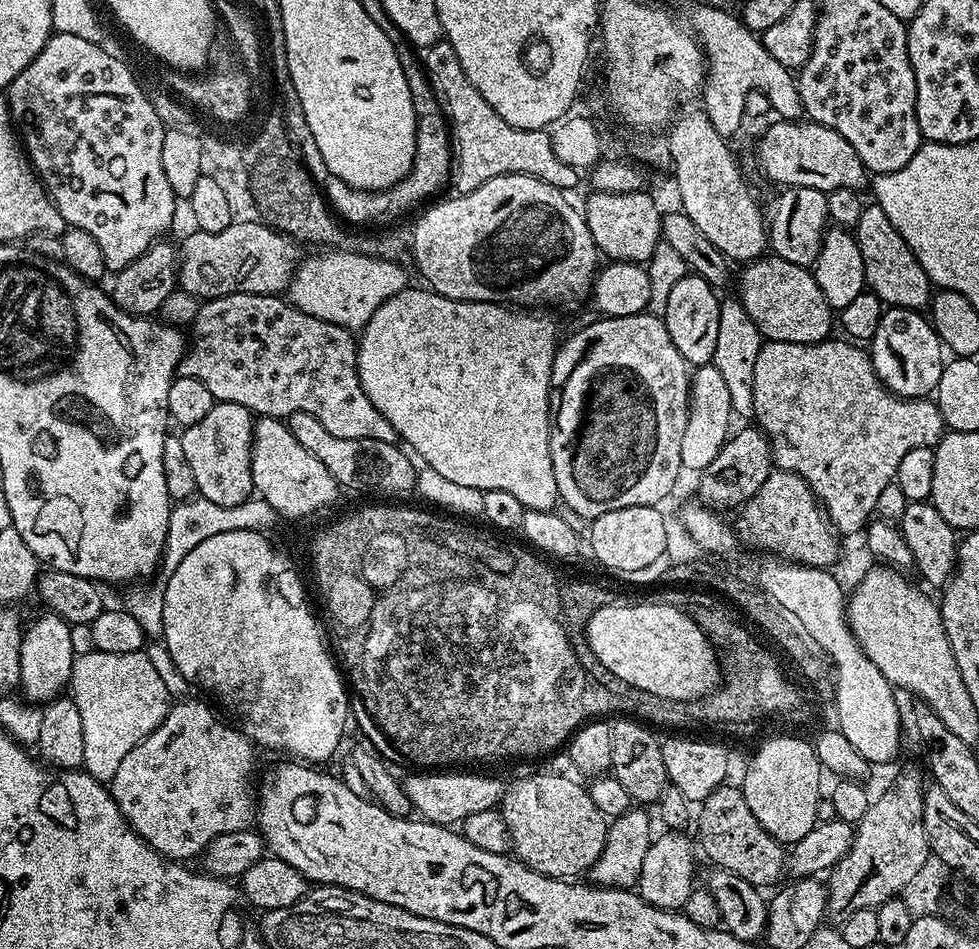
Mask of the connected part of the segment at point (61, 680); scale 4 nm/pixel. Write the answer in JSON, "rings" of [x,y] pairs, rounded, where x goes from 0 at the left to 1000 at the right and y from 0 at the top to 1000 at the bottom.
{"rings":[[[44,647],[33,659],[23,663],[21,672],[21,708],[18,722],[23,737],[45,744],[66,728],[73,714],[76,694],[74,687],[75,659],[68,658],[62,649]]]}

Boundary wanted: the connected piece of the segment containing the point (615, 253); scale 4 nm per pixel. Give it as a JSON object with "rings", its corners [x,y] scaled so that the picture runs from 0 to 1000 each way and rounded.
{"rings":[[[658,200],[644,204],[605,202],[602,211],[594,215],[597,232],[609,260],[616,269],[617,266],[621,269],[622,275],[657,279],[665,274],[668,263],[675,257],[676,219],[670,216],[668,208],[660,203]]]}

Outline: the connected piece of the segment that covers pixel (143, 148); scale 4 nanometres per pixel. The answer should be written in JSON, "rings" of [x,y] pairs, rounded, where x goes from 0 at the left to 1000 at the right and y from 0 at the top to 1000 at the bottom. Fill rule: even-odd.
{"rings":[[[57,34],[47,44],[47,48],[43,48],[39,61],[35,61],[35,65],[31,65],[31,70],[27,70],[27,74],[22,74],[18,82],[14,82],[14,86],[6,95],[6,104],[8,117],[12,120],[13,132],[22,144],[22,155],[29,170],[33,173],[33,180],[40,185],[46,202],[63,226],[66,237],[88,242],[88,247],[93,247],[96,255],[104,259],[106,280],[111,288],[120,289],[127,281],[133,280],[138,273],[168,249],[166,244],[175,238],[176,231],[180,228],[180,215],[182,215],[182,209],[178,200],[174,200],[174,192],[170,192],[170,182],[165,179],[165,145],[170,138],[170,131],[158,120],[157,112],[152,105],[152,98],[143,94],[138,78],[121,60],[113,59],[102,46],[88,44],[88,40],[80,40],[80,36]]]}

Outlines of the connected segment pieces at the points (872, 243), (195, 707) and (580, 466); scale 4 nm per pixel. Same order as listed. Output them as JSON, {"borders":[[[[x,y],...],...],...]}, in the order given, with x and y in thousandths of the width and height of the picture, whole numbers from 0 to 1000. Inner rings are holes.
{"borders":[[[[894,213],[884,214],[880,230],[876,230],[872,241],[876,255],[876,263],[880,263],[880,280],[885,285],[884,300],[889,305],[890,311],[896,312],[904,321],[913,325],[933,325],[944,327],[949,323],[954,311],[954,300],[948,294],[946,285],[934,272],[930,259],[913,242],[909,230],[905,230],[905,221]]],[[[182,737],[175,743],[173,750],[165,759],[165,763],[161,765],[156,772],[153,772],[147,781],[141,782],[139,786],[126,799],[121,806],[120,815],[116,816],[112,823],[112,834],[114,841],[121,854],[131,869],[140,877],[148,888],[152,889],[158,898],[166,902],[169,906],[178,906],[181,908],[192,908],[195,902],[203,903],[211,894],[215,887],[219,887],[219,883],[223,883],[227,879],[235,879],[236,877],[248,877],[254,871],[253,868],[259,864],[259,818],[257,822],[257,812],[261,809],[261,792],[263,785],[258,784],[244,766],[238,765],[236,762],[228,763],[223,756],[217,751],[218,743],[216,741],[207,742],[204,738],[184,738]]],[[[659,327],[652,331],[644,331],[642,333],[617,333],[612,335],[606,341],[601,341],[598,346],[592,346],[580,359],[573,361],[568,371],[568,376],[564,383],[564,397],[562,398],[562,415],[560,416],[560,432],[564,448],[562,449],[562,487],[566,487],[566,508],[570,508],[570,521],[574,531],[577,531],[583,543],[598,544],[601,550],[610,548],[615,542],[619,542],[623,537],[635,537],[639,533],[674,533],[677,527],[686,518],[686,513],[691,510],[691,505],[697,501],[695,488],[697,487],[697,457],[701,453],[701,445],[703,444],[703,407],[705,404],[705,385],[697,377],[697,373],[693,373],[693,365],[688,365],[688,360],[684,360],[684,348],[680,348],[677,336],[673,333],[666,332],[665,329]]]]}

